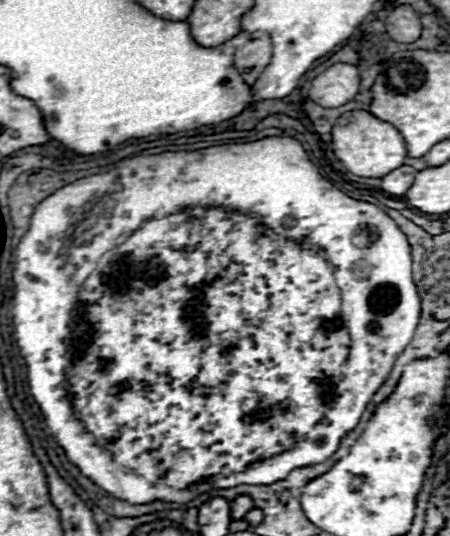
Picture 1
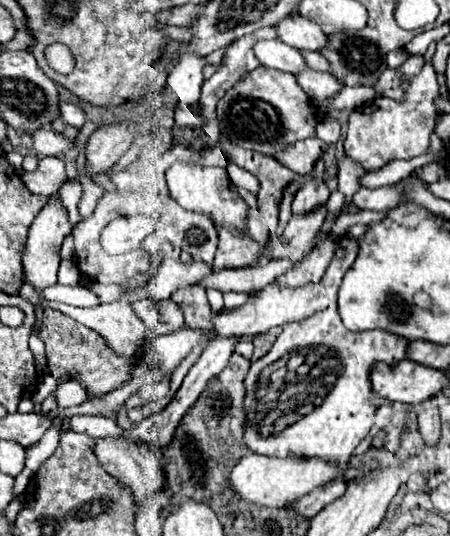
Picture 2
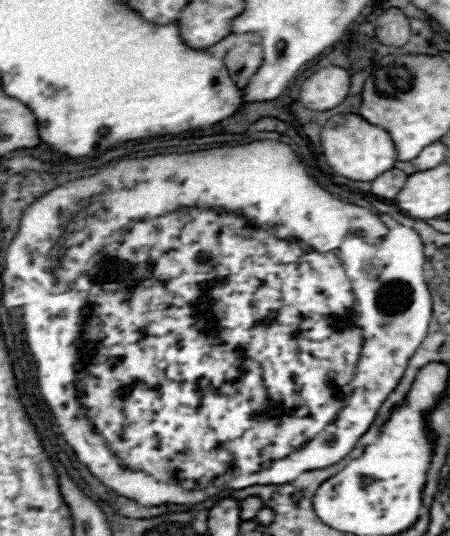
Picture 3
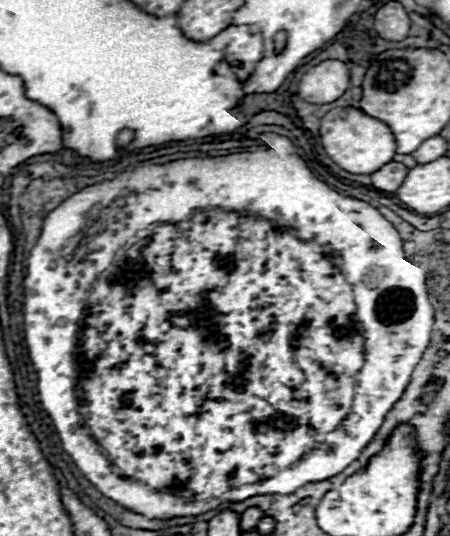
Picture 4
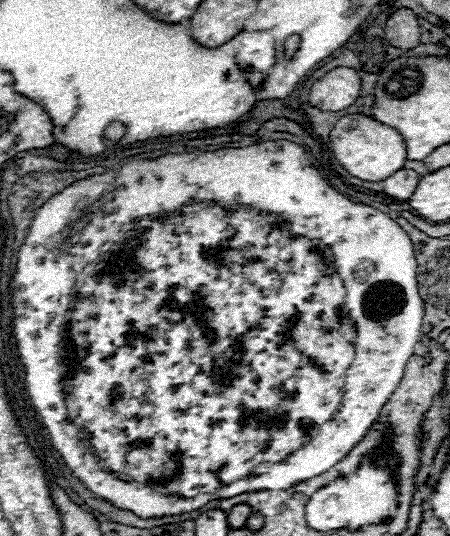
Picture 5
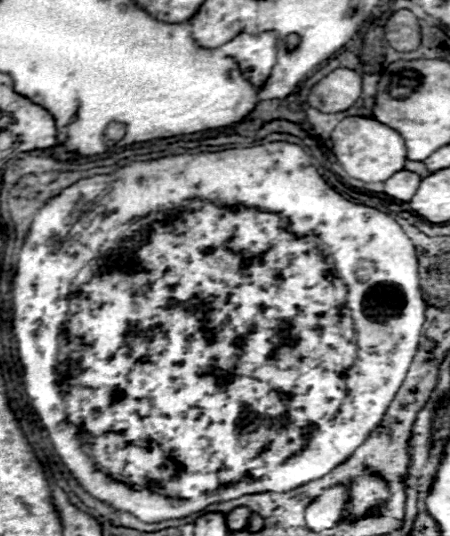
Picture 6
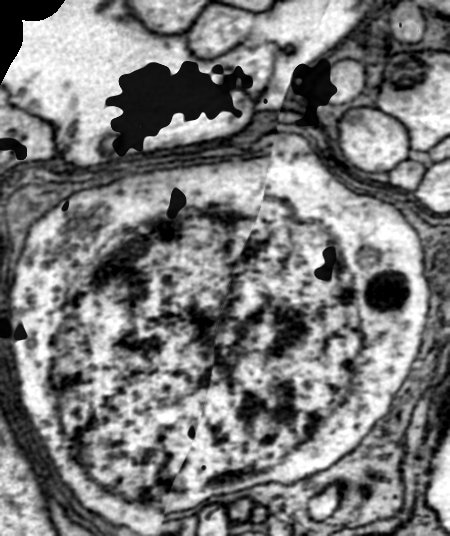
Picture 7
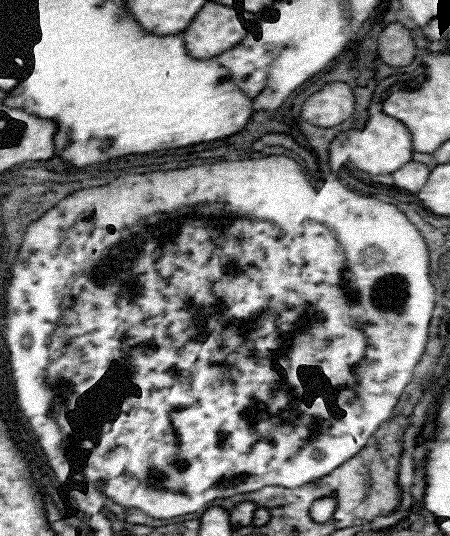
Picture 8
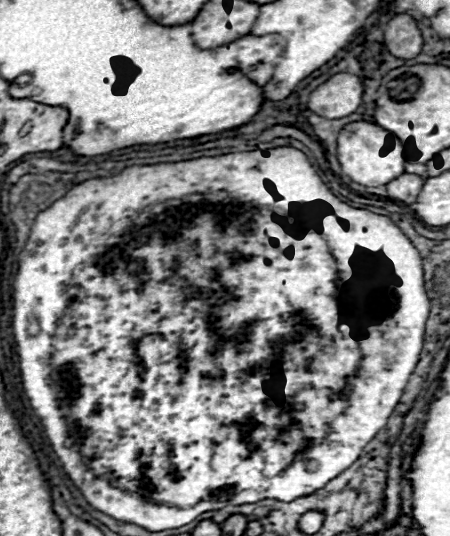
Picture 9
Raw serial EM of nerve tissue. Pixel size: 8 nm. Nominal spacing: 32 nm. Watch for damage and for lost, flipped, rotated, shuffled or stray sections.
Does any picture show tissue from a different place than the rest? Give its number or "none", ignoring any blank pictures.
2

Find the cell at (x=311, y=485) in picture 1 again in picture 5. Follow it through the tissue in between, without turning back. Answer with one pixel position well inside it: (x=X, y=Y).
(x=368, y=496)

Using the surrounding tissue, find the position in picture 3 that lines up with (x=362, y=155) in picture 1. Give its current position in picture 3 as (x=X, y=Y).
(x=352, y=157)

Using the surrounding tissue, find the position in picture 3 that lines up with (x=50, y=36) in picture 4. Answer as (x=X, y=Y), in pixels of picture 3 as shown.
(x=29, y=32)

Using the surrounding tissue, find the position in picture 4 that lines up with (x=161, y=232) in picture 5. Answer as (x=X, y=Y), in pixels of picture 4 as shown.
(x=172, y=238)

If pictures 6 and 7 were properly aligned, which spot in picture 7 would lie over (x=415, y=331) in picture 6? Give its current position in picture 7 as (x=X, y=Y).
(x=419, y=320)

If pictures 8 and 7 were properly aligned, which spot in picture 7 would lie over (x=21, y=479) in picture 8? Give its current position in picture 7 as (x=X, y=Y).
(x=24, y=480)

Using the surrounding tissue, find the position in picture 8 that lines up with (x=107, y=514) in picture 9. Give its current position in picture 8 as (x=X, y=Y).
(x=114, y=504)

